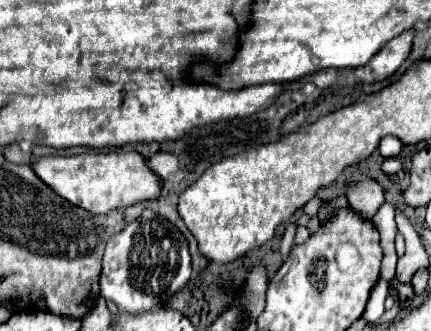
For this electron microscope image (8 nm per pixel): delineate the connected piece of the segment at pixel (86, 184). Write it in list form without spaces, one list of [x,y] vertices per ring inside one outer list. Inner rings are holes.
[[[116,150],[108,154],[88,152],[78,156],[42,156],[32,164],[32,170],[56,194],[92,214],[160,198],[160,180],[136,150]]]

